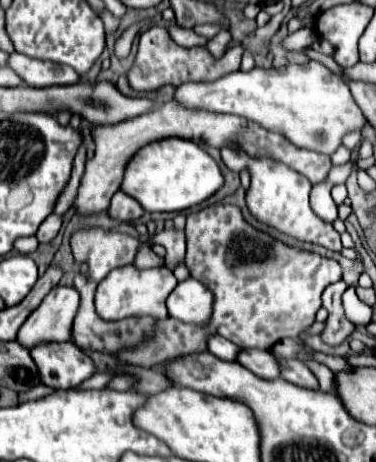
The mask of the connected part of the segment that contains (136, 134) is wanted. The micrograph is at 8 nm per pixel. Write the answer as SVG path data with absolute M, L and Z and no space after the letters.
M169 101L147 115L129 119L129 121L123 121L117 125L91 127L91 135L95 141L95 155L93 155L93 159L87 159L87 163L85 163L85 173L83 173L83 179L79 185L79 195L73 205L75 215L83 215L83 217L97 215L97 213L105 211L109 207L113 193L119 189L119 185L123 181L123 171L125 171L127 161L143 145L147 145L155 139L163 139L163 137L181 137L181 139L189 139L199 145L211 145L217 149L229 145L231 137L235 137L241 141L245 153L249 153L251 157L275 159L275 161L291 167L293 171L299 171L311 183L323 181L331 169L329 155L299 149L299 147L291 145L283 135L271 133L271 131L259 127L257 123L251 123L237 115L223 115L223 113L211 113L211 111L187 111L187 107L179 107L179 103L175 103L175 101Z

